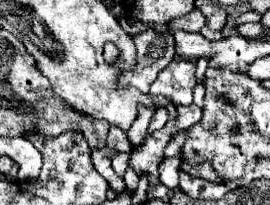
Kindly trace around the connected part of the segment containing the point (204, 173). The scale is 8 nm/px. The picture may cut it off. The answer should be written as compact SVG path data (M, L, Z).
M181 158L179 170L185 170L185 172L189 172L191 176L199 176L199 178L209 180L209 182L215 182L215 184L221 184L221 182L223 182L223 178L221 178L221 176L217 176L217 172L213 170L213 166L209 166L207 162L201 162L201 164L191 166L191 164L187 164L187 162L185 162L185 158Z

